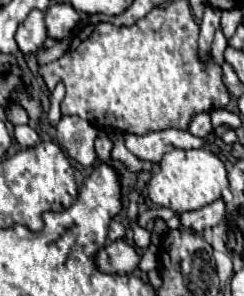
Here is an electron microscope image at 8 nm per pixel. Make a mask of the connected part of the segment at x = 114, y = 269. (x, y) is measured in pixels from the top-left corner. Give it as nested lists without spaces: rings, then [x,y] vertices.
[[[115,240],[97,254],[97,268],[109,274],[131,274],[139,266],[139,254],[125,240]]]

